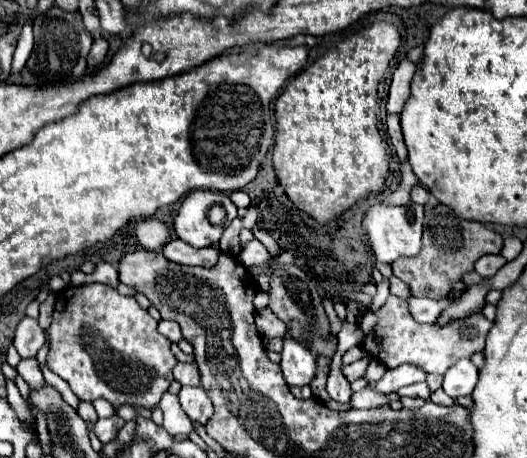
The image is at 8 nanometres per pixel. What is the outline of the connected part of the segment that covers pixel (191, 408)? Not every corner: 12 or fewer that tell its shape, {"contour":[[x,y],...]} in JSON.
{"contour":[[182,386],[178,398],[190,420],[206,424],[212,400],[202,386]]}

